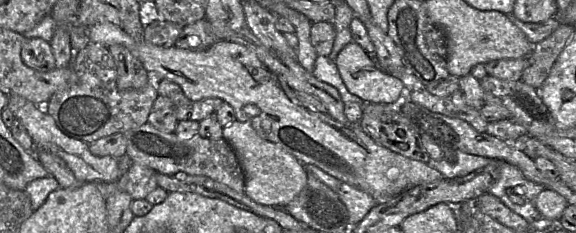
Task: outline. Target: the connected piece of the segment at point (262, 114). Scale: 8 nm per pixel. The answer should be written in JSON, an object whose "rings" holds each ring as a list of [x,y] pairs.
{"rings":[[[102,22],[88,29],[89,42],[109,47],[114,44],[127,48],[143,64],[144,68],[158,79],[170,80],[181,87],[185,96],[192,101],[206,98],[220,98],[231,105],[236,119],[248,123],[260,137],[281,146],[296,157],[303,165],[314,165],[327,174],[369,193],[376,203],[386,202],[400,195],[405,190],[434,181],[443,180],[443,175],[427,163],[406,158],[375,143],[357,124],[342,124],[327,113],[307,108],[297,98],[297,91],[277,74],[265,67],[256,54],[246,46],[217,41],[202,51],[188,51],[176,47],[164,48],[147,43],[144,39],[136,40],[121,27],[110,22]]]}

